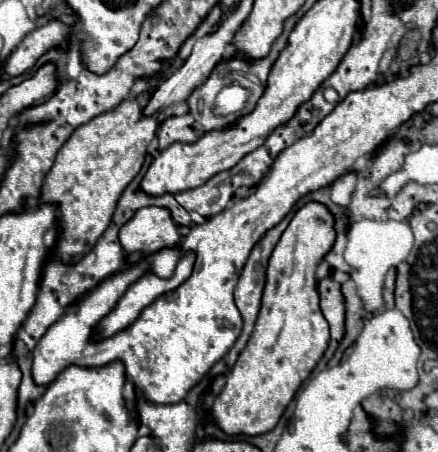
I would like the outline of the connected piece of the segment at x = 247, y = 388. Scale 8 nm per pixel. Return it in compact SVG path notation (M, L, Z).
M311 200L295 212L273 248L257 324L211 408L213 420L227 434L257 436L273 430L301 382L327 350L329 324L319 308L315 272L333 244L335 216L325 204Z

